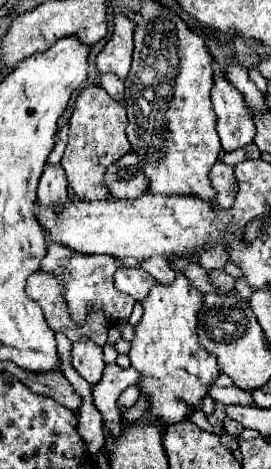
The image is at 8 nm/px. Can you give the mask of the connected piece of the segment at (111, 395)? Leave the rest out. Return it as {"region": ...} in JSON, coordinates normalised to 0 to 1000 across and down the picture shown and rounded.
{"region":[[[395,776],[395,780],[387,780],[380,810],[343,827],[351,861],[358,861],[365,878],[380,883],[380,891],[402,896],[402,900],[387,900],[387,904],[410,904],[410,908],[417,908],[417,900],[439,896],[424,857],[432,857],[439,840],[446,840],[469,823],[498,819],[506,810],[513,810],[513,793],[506,793],[506,789],[446,785],[446,780],[432,780],[432,776]]]}

